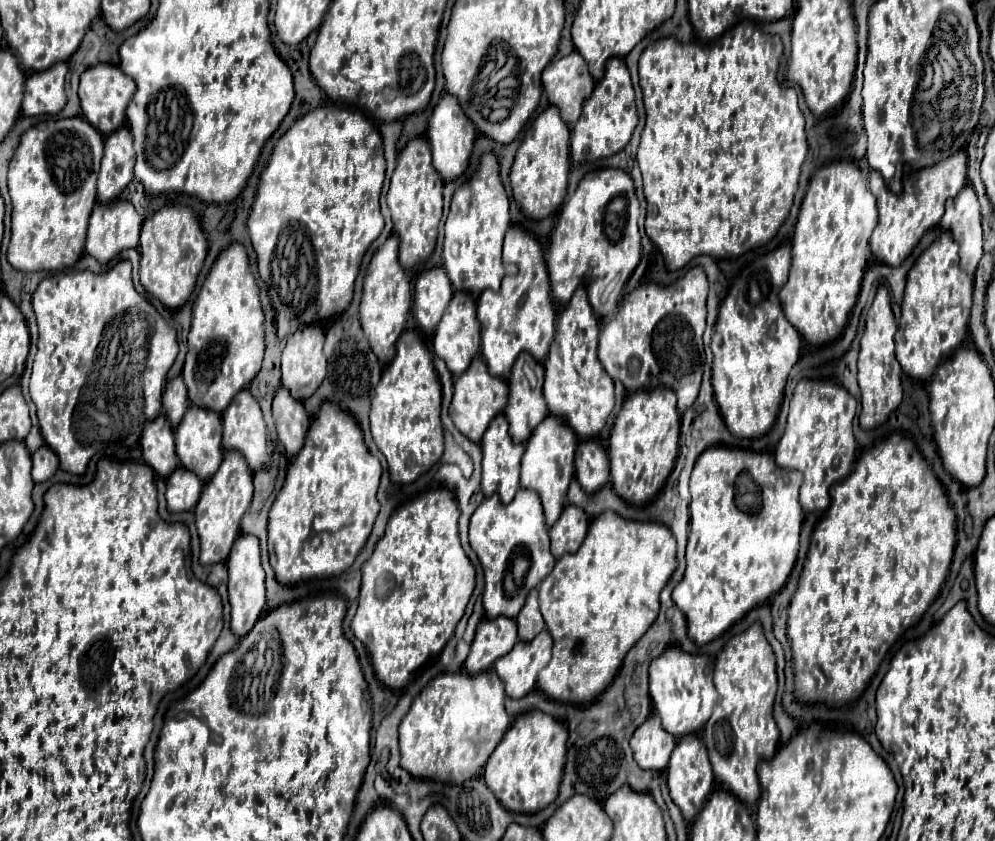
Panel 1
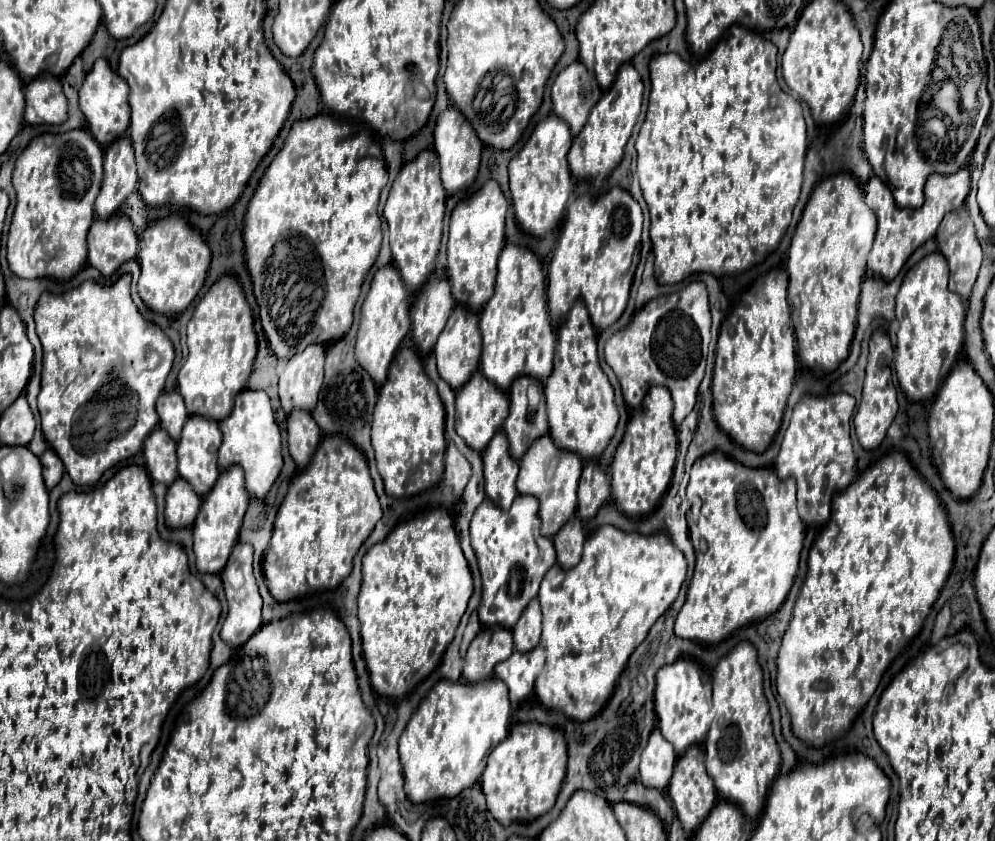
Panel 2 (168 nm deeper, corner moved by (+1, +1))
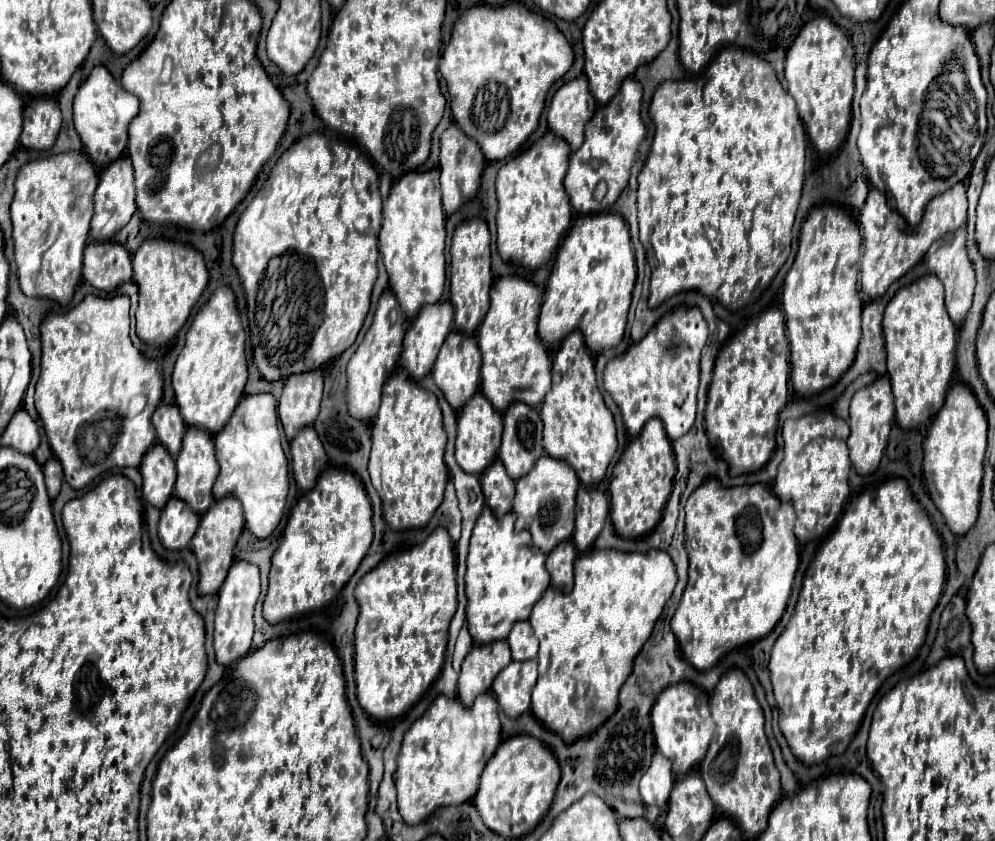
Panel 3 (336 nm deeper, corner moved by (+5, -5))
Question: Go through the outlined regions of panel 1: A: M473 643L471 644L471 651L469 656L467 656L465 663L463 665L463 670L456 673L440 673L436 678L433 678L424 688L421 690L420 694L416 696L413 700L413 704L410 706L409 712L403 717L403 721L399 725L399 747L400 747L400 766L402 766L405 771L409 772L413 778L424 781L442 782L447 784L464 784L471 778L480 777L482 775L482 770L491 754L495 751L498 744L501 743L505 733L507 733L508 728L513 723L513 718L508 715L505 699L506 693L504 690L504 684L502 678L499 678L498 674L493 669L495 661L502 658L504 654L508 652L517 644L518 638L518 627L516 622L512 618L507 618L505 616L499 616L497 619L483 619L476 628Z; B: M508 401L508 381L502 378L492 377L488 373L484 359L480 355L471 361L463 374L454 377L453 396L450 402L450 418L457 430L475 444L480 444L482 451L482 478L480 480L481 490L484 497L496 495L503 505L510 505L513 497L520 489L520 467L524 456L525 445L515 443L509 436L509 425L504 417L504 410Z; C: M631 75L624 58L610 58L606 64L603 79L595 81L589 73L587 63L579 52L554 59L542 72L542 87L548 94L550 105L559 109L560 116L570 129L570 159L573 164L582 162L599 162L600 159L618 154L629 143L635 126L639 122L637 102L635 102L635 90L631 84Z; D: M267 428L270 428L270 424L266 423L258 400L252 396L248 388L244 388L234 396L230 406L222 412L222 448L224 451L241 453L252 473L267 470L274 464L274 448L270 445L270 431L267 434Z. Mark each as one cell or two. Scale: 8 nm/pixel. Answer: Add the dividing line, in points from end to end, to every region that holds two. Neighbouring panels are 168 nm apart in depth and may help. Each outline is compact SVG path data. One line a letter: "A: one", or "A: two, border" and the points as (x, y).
A: two, border (492, 668), (477, 673), (466, 673), (462, 670)
B: two, border (503, 415), (497, 415), (490, 422), (484, 431), (480, 443)
C: two, border (596, 81), (590, 95), (583, 103), (581, 113), (571, 127)
D: one

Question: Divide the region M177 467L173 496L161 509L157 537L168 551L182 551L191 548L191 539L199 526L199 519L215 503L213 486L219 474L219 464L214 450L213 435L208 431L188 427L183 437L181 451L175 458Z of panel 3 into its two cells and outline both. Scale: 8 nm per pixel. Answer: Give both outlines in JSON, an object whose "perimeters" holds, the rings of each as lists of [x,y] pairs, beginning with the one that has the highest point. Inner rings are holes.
{"perimeters":[[[[188,427],[183,437],[181,451],[175,458],[177,467],[176,484],[174,484],[173,496],[189,504],[190,509],[198,516],[204,515],[215,503],[213,486],[219,474],[219,464],[214,450],[213,435],[208,431]]],[[[171,496],[161,509],[157,537],[168,551],[182,551],[191,548],[191,539],[199,526],[200,516],[177,496]]]]}

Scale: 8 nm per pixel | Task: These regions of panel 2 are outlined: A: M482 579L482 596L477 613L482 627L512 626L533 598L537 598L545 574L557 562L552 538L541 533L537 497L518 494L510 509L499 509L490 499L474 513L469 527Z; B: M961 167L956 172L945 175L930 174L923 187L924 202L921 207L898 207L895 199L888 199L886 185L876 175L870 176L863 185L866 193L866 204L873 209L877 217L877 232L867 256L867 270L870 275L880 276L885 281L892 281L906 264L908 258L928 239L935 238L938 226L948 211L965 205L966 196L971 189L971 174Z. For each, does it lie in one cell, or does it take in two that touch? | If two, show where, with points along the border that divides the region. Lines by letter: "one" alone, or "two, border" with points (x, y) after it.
A: one
B: one

